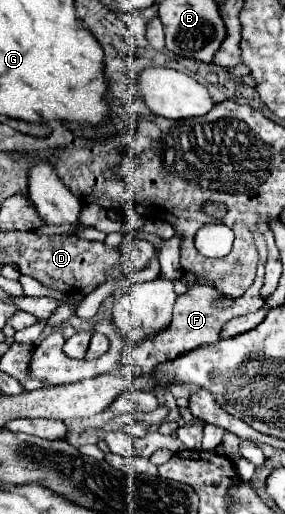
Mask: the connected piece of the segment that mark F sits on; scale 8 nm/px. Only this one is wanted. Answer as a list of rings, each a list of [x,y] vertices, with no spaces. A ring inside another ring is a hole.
[[[259,270],[255,282],[245,290],[245,294],[237,296],[237,298],[231,298],[231,306],[227,306],[227,308],[217,306],[225,298],[225,294],[221,294],[221,292],[217,292],[213,288],[209,290],[209,286],[207,288],[201,286],[197,290],[191,290],[187,294],[177,296],[175,310],[173,310],[173,322],[165,330],[161,330],[161,332],[153,334],[151,338],[147,338],[145,342],[129,348],[125,352],[123,364],[133,364],[133,366],[141,366],[143,370],[151,370],[153,366],[157,366],[157,362],[177,358],[177,354],[185,354],[185,352],[189,352],[189,350],[193,350],[193,348],[197,348],[201,344],[217,342],[221,338],[221,328],[229,320],[233,320],[237,316],[243,316],[243,314],[249,314],[249,312],[261,310],[261,306],[265,304],[261,294],[259,294],[261,286],[263,286],[263,272]]]

